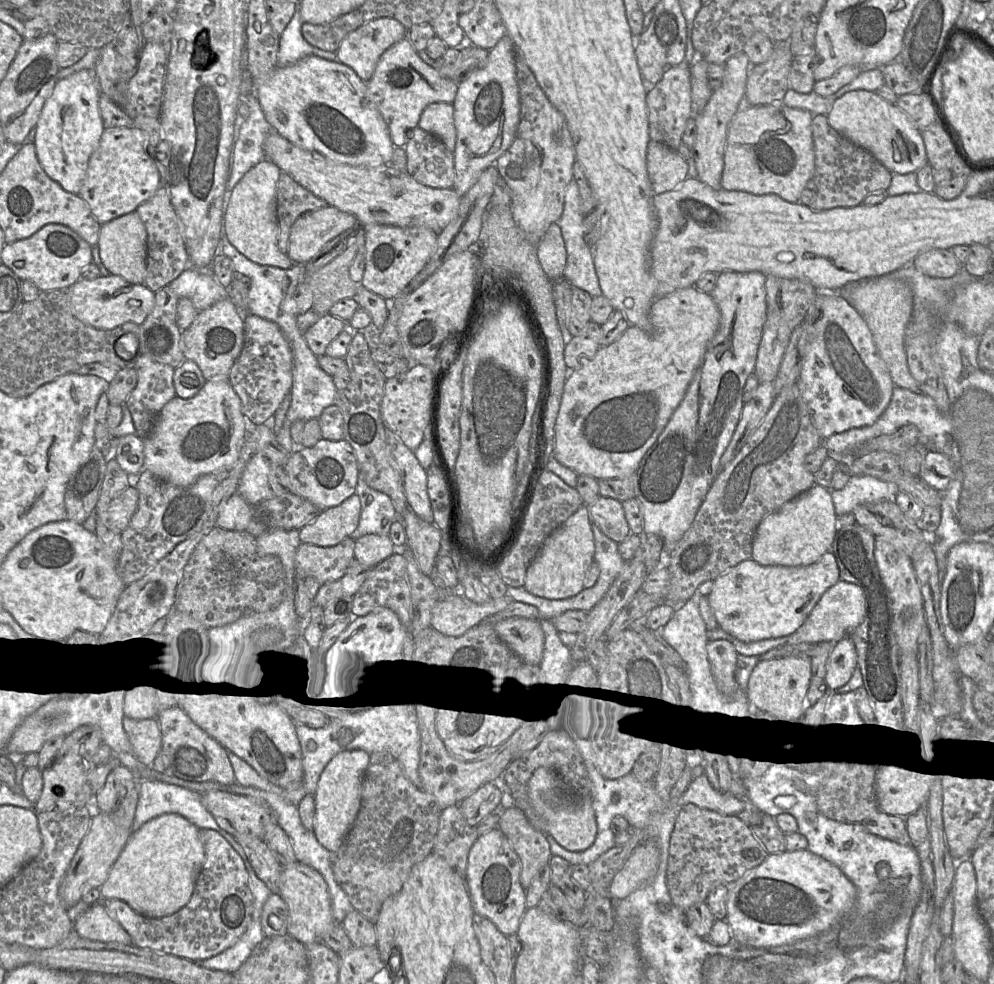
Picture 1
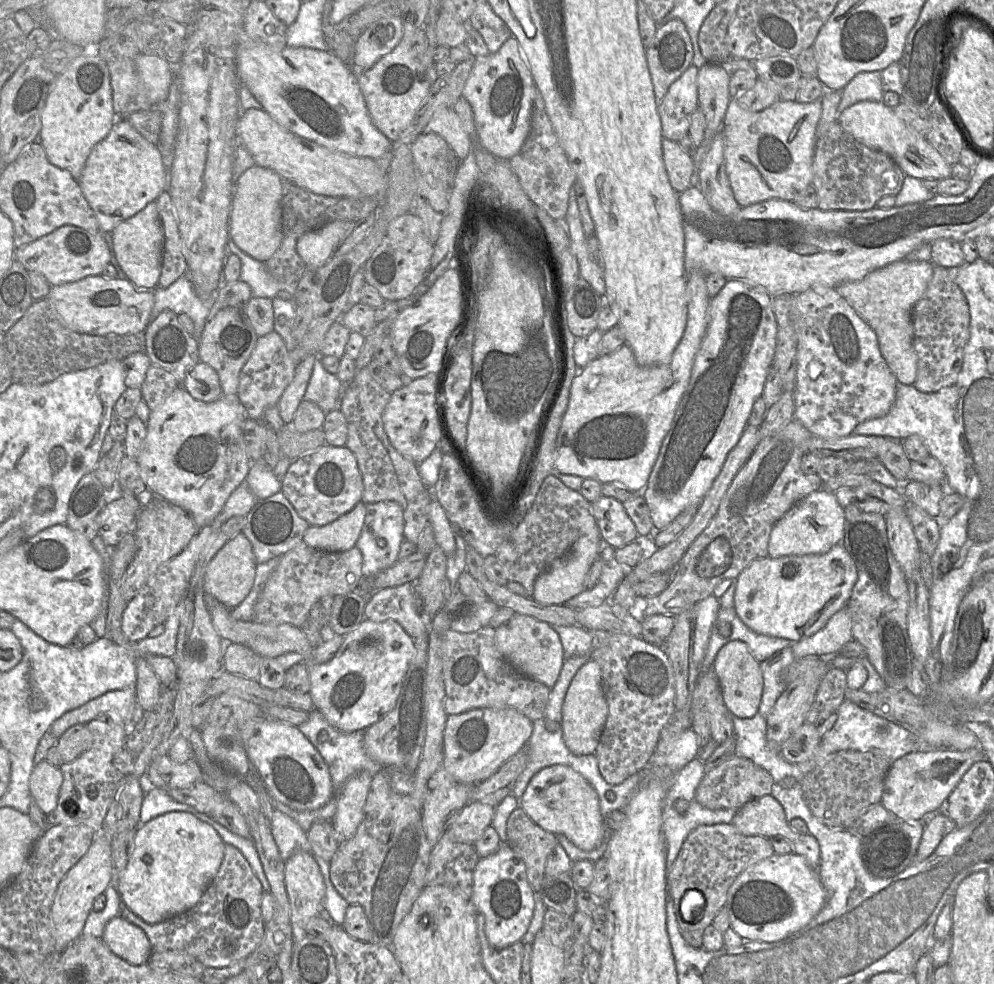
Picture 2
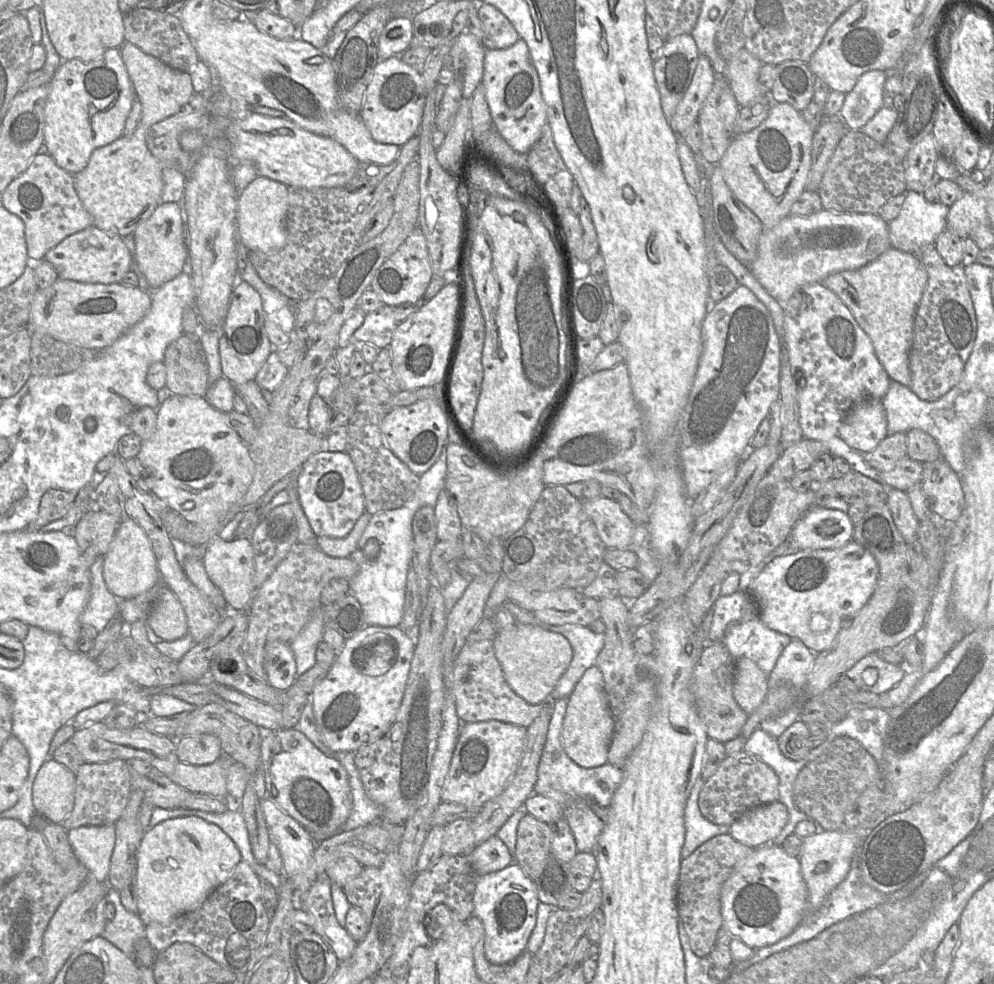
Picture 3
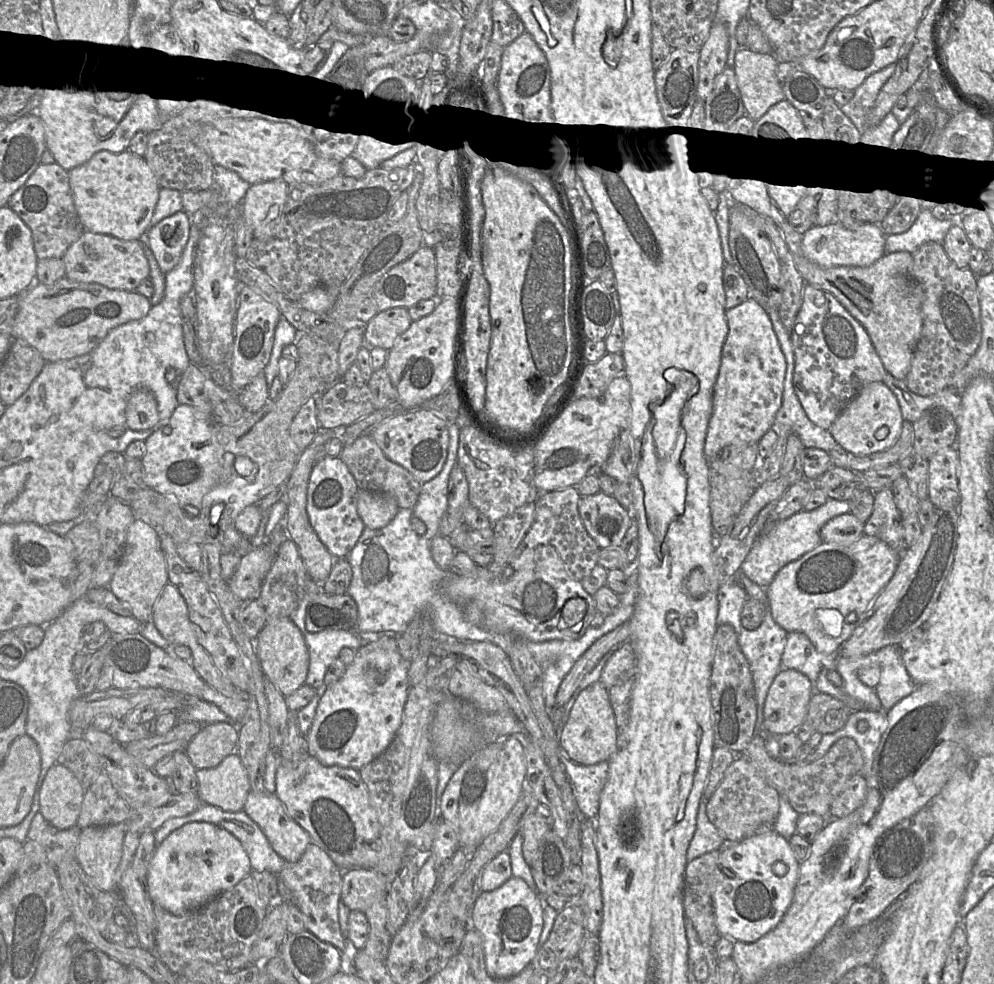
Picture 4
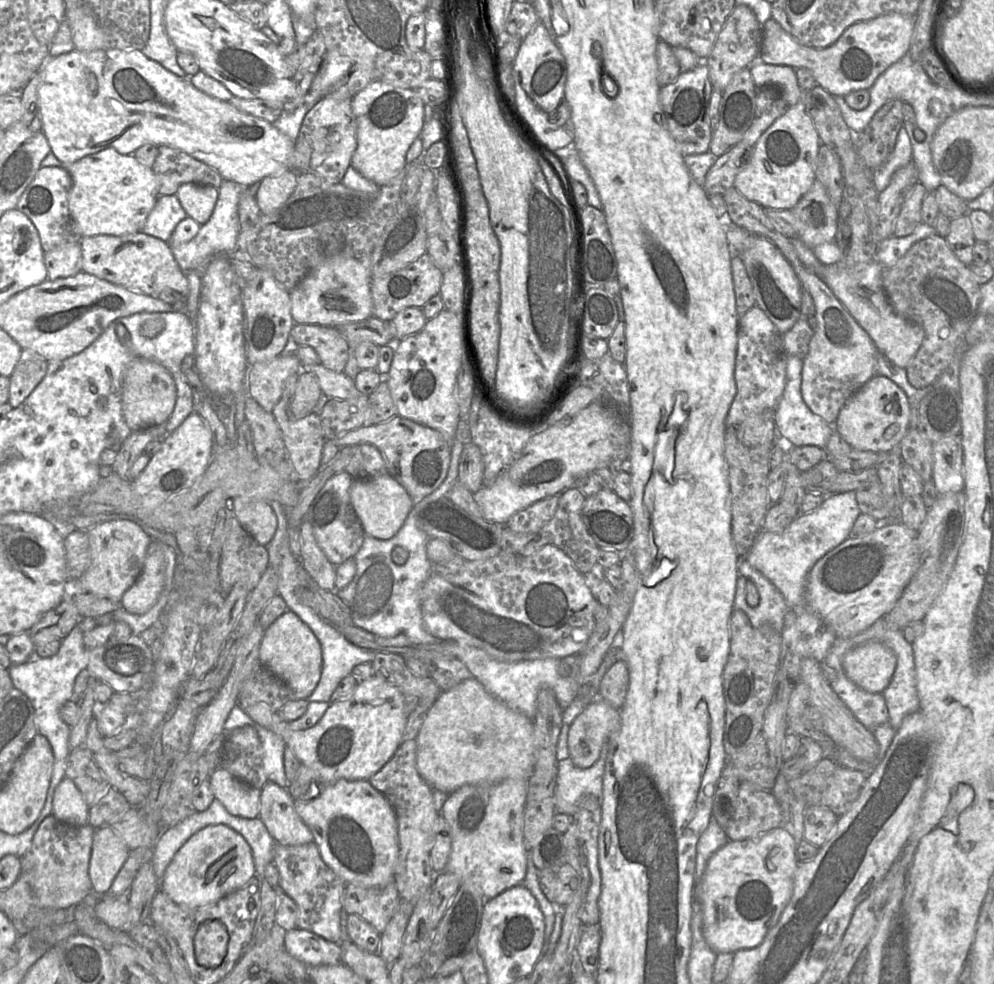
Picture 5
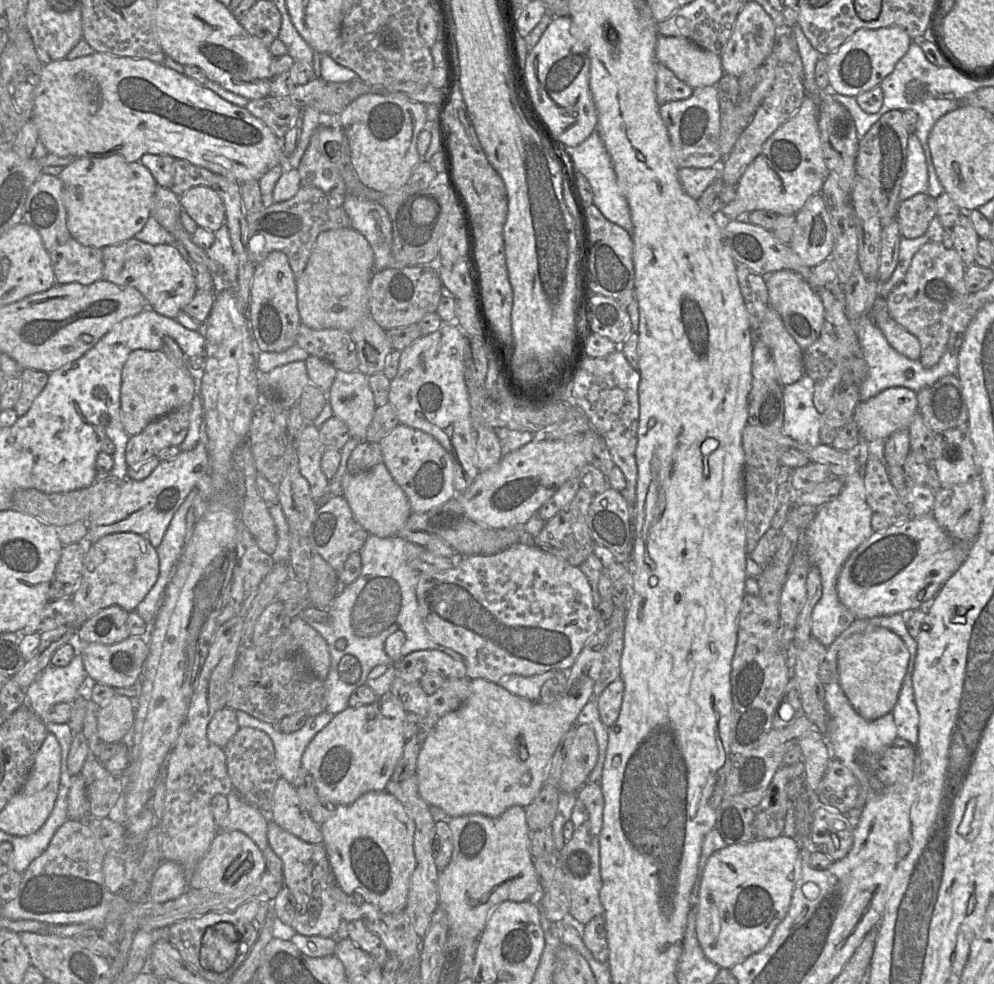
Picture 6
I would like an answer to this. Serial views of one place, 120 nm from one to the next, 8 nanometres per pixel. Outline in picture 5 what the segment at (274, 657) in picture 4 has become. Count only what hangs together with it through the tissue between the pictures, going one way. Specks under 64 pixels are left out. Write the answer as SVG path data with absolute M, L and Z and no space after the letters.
M288 609L266 628L259 649L259 660L263 667L286 683L296 699L308 699L321 677L320 642L312 630Z

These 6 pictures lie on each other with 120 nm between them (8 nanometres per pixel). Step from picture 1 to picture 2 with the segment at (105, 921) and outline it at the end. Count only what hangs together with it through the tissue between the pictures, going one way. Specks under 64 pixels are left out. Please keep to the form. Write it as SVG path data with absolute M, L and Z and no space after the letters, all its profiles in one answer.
M121 916L106 924L101 939L114 954L132 965L148 963L153 952L145 932Z

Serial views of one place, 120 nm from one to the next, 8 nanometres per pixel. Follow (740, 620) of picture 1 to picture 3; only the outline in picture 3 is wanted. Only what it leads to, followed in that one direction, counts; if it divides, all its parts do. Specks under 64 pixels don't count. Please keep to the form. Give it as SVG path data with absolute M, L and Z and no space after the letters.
M851 540L841 548L834 549L806 549L798 552L776 557L767 564L760 574L750 583L748 594L755 601L759 611L759 618L770 629L786 634L791 639L801 640L814 653L821 653L827 650L833 643L842 627L842 622L846 619L851 620L872 597L878 579L879 568L873 555L864 547Z

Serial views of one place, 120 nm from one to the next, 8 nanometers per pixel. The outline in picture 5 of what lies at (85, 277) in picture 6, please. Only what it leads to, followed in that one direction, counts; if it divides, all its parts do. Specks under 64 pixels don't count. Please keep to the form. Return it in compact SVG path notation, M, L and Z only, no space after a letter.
M80 243L45 252L44 263L47 280L58 280L75 276L82 272L82 253Z

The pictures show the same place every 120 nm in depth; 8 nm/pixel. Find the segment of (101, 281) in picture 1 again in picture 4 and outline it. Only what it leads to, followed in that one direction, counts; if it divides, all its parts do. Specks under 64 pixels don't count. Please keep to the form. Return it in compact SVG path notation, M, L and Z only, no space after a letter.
M66 277L52 284L35 282L22 293L12 338L20 338L28 342L41 353L46 362L68 360L89 353L113 328L144 317L152 307L150 299L136 291L111 289L98 283L77 282Z

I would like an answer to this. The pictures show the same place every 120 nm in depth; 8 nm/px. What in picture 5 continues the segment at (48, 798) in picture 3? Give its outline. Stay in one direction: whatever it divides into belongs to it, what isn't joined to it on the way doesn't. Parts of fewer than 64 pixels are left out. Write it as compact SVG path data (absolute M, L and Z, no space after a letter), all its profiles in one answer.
M64 777L54 792L52 816L72 826L83 826L88 823L89 807L74 782Z

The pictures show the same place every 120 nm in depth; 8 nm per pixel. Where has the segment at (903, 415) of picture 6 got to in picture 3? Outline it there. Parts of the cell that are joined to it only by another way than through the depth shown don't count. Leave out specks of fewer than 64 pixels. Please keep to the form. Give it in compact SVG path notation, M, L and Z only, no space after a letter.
M872 398L857 402L838 429L838 437L860 453L871 452L888 435L882 400Z

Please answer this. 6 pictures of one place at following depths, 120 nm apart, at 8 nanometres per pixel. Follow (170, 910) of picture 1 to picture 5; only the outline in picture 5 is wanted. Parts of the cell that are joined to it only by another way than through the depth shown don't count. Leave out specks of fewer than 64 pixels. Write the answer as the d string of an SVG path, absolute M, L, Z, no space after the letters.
M226 825L207 826L177 851L160 880L160 891L177 904L198 907L244 887L256 875L251 847L242 835Z

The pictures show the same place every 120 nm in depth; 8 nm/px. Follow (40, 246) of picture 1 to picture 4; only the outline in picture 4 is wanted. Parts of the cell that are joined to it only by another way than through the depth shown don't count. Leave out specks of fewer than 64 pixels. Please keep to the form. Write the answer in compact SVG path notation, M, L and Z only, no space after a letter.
M84 231L69 246L62 259L65 277L77 282L93 282L111 289L135 291L144 279L149 278L150 267L144 247L138 240L121 240L116 237Z

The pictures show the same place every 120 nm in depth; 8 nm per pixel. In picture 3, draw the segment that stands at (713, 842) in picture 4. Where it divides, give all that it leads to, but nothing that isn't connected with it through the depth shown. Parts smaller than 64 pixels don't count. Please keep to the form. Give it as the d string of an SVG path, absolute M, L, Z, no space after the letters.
M700 776L695 782L684 808L685 839L681 849L682 859L691 855L700 845L714 836L729 833L729 825L718 825L703 817L698 797L705 780Z

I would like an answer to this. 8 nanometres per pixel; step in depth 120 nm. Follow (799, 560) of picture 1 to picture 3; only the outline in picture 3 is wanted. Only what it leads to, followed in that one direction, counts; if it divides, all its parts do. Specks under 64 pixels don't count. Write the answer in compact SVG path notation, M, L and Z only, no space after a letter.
M813 505L796 522L787 541L797 550L841 548L852 540L853 530L847 512Z

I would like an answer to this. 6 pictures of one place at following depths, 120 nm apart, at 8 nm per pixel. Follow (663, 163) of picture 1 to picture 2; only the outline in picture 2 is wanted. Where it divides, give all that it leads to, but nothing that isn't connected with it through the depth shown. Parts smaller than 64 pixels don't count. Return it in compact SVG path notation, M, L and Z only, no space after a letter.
M663 139L663 161L669 182L677 193L685 191L691 186L694 170L693 159L679 145L678 142Z

